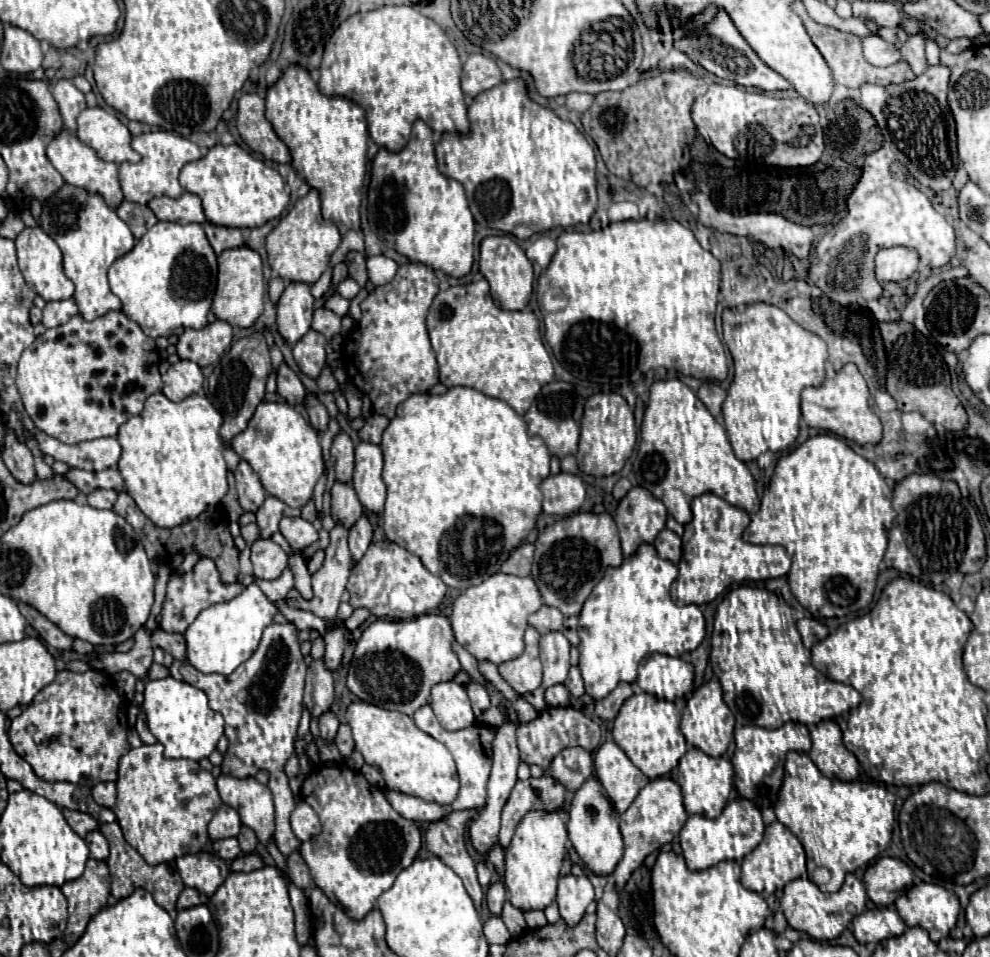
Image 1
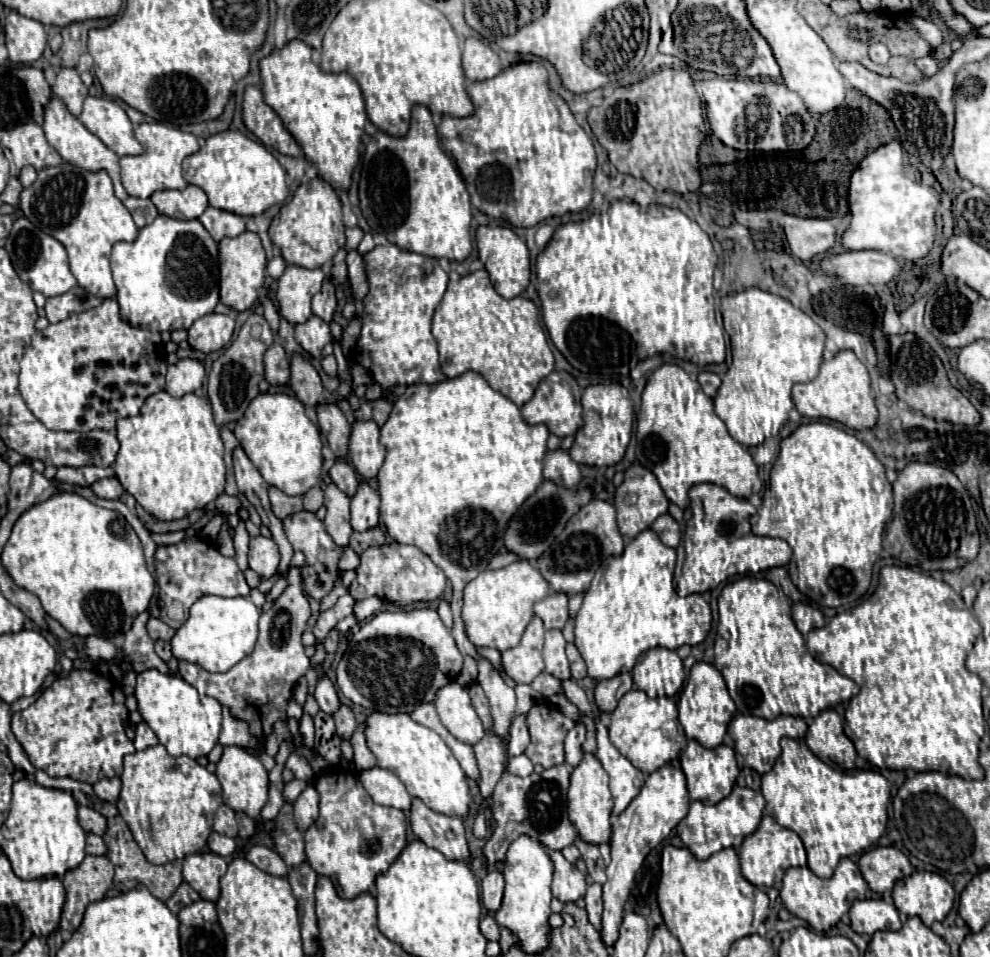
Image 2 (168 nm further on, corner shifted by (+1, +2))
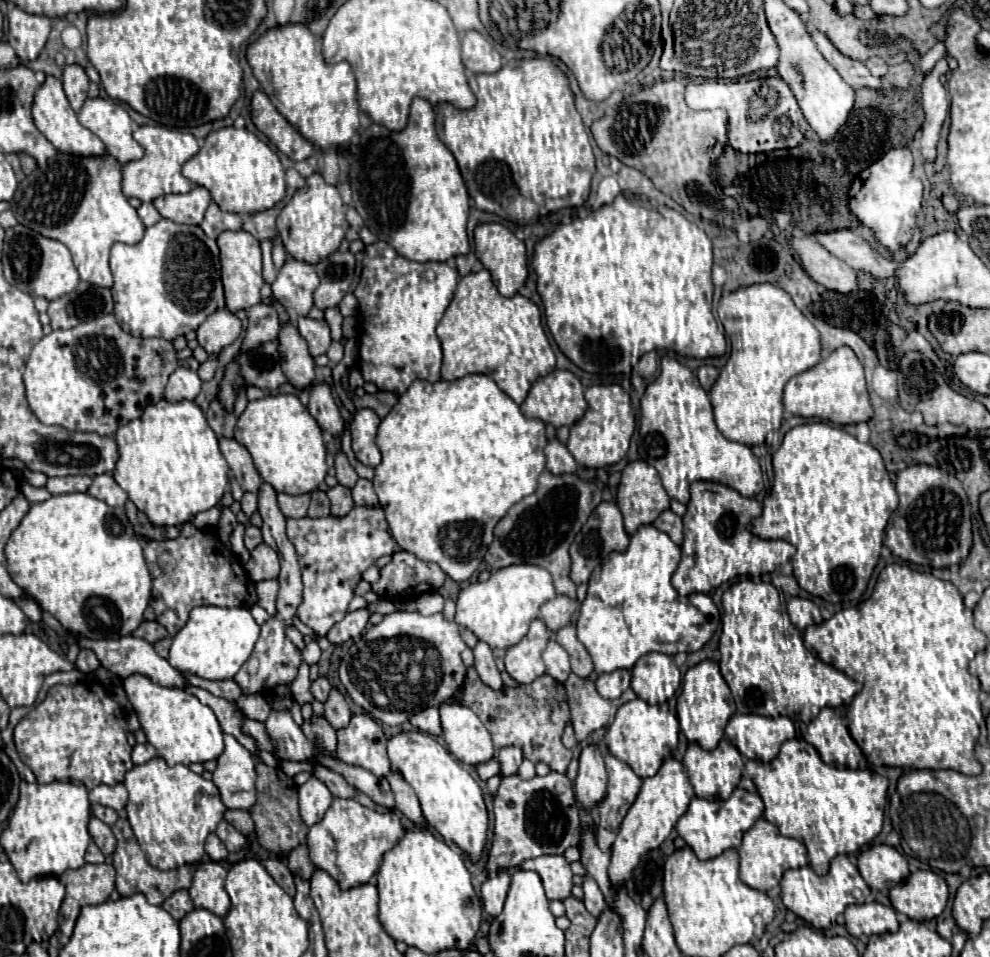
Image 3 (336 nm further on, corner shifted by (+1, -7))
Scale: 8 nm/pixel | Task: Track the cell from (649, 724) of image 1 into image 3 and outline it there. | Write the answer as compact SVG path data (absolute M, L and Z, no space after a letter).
M640 698L622 704L616 712L616 718L614 718L612 726L608 730L610 730L608 750L618 760L626 762L640 778L654 776L660 770L662 762L666 758L670 758L672 752L676 750L678 732L680 732L678 718L674 714L670 714L668 710L664 710L660 706L650 706Z

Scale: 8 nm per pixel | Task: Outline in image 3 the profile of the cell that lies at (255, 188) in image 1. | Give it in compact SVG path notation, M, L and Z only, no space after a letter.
M220 128L206 136L204 146L192 156L182 174L196 186L208 188L212 200L224 212L256 214L276 206L286 194L284 168L272 148L244 128Z

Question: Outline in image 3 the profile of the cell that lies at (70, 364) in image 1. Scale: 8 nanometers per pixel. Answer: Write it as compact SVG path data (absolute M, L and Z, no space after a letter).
M106 314L70 330L54 330L32 348L24 370L26 398L30 410L42 424L62 426L70 432L114 436L120 426L140 418L146 406L162 400L164 386L168 376L176 370L176 364L178 358L172 342L162 338L136 338L118 326L114 314Z

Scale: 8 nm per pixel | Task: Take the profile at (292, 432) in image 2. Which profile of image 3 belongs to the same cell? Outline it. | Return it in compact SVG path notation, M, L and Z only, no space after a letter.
M294 394L266 396L248 402L236 422L234 440L250 452L258 474L276 492L286 492L290 496L310 494L324 482L328 466L322 430Z

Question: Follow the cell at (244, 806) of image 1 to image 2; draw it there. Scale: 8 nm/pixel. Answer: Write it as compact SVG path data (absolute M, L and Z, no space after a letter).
M232 745L224 747L222 759L216 763L216 775L224 791L224 803L234 811L244 811L246 815L260 819L260 809L268 801L268 771L258 761L256 755L250 755L244 747Z

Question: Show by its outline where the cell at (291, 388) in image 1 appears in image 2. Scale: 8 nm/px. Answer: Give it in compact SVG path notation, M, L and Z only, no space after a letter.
M272 343L264 353L264 379L270 385L284 385L290 377L290 363L284 347Z

